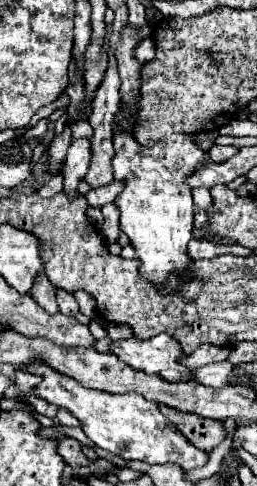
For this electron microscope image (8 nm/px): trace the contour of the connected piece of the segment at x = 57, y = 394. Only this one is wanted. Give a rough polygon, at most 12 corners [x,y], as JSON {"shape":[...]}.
{"shape":[[43,360],[35,396],[79,418],[87,438],[125,460],[195,470],[189,444],[141,394],[83,388]]}

